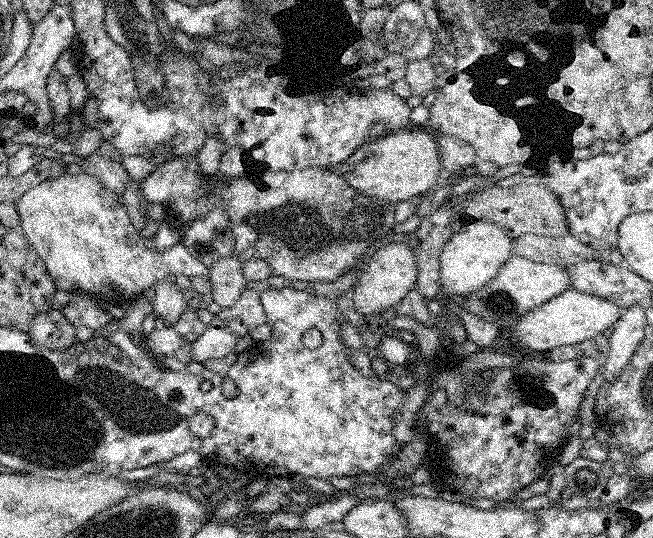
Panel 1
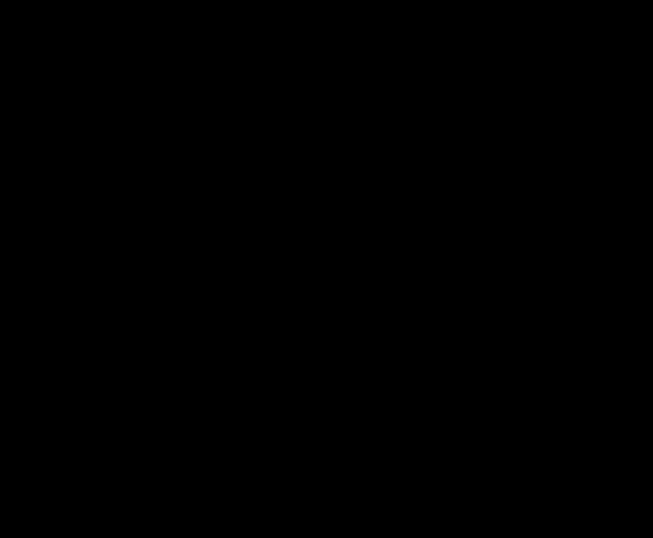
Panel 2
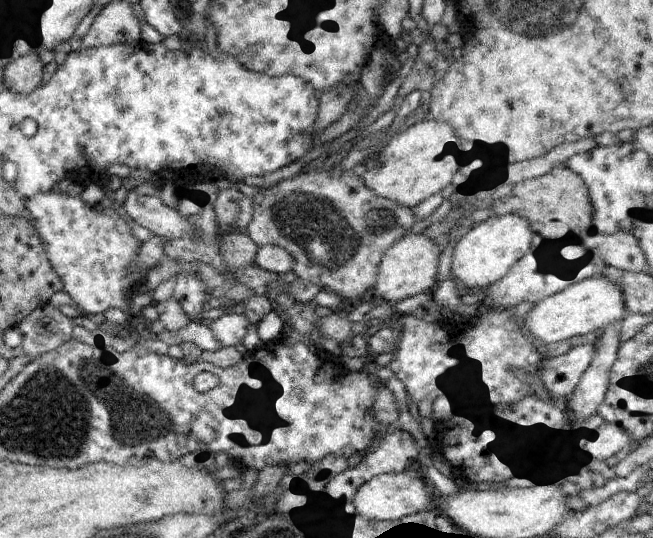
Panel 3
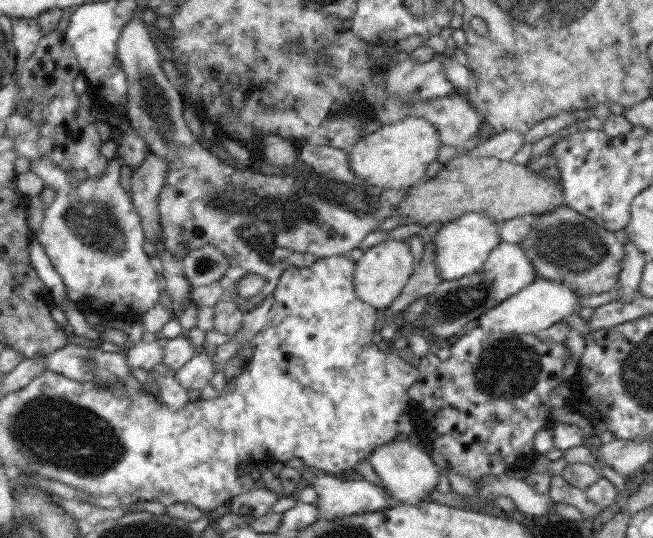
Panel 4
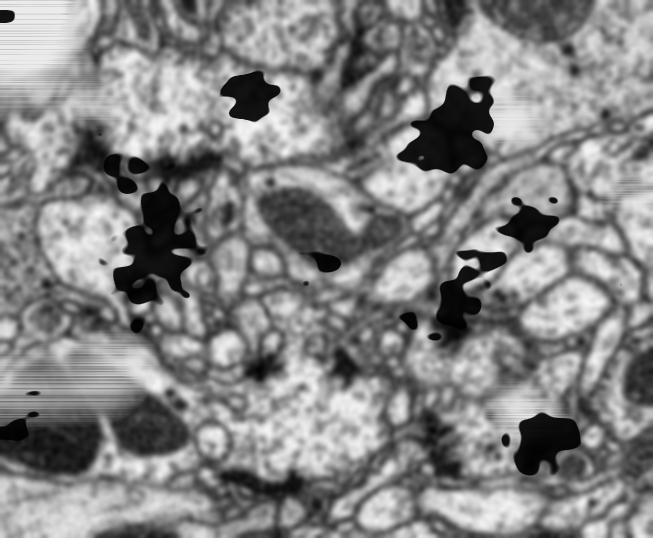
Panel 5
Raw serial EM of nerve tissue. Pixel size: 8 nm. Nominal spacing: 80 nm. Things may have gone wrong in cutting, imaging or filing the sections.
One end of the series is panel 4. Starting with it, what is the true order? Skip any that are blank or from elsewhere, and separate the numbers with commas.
4, 1, 5, 3

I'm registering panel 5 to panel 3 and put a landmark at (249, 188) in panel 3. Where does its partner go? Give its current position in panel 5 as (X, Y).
(243, 179)

